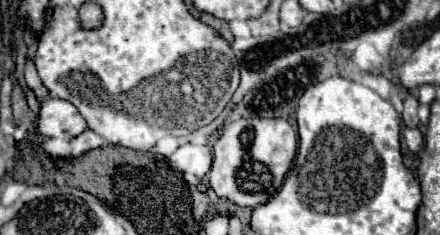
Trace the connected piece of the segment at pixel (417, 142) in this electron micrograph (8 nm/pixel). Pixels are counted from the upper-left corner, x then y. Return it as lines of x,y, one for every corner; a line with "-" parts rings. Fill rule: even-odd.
405,128
403,130
403,136
405,136
405,142
407,142
407,146
409,146
411,152
417,152
421,148
423,136
421,136
419,128

